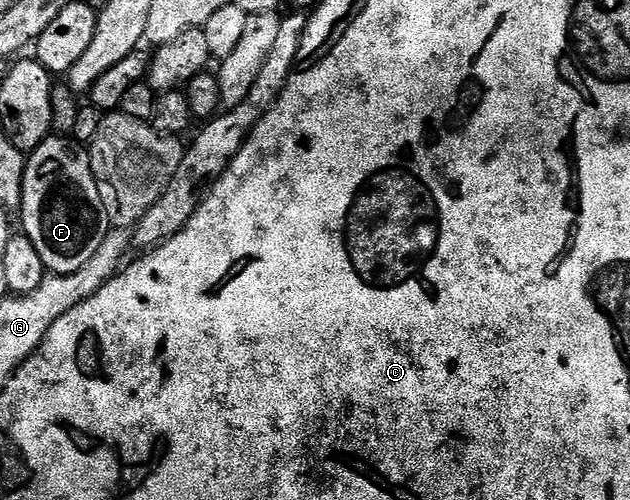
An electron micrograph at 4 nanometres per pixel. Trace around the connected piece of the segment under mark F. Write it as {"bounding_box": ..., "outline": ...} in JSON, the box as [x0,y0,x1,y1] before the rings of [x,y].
{"bounding_box":[18,135,106,273],"outline":[[[49,135],[37,149],[27,154],[24,190],[18,213],[19,216],[24,216],[23,236],[34,243],[38,255],[42,255],[42,263],[48,273],[73,273],[78,271],[78,267],[94,259],[98,247],[102,247],[106,232],[106,213],[100,210],[103,205],[106,205],[106,201],[96,183],[96,176],[92,174],[88,149],[83,144],[77,144],[67,136]]]}

